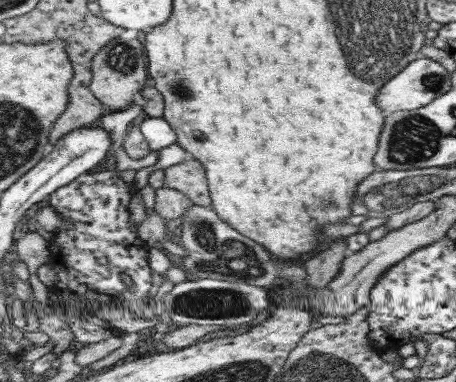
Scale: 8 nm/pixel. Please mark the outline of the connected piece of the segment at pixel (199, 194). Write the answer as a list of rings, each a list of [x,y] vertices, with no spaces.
[[[187,158],[165,169],[164,174],[163,187],[180,190],[194,204],[213,208],[206,168],[201,161]]]

